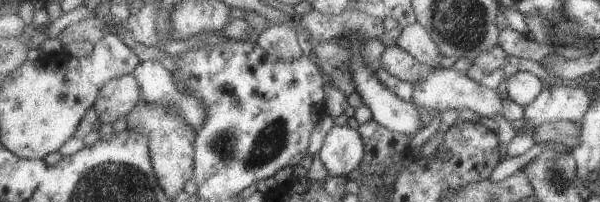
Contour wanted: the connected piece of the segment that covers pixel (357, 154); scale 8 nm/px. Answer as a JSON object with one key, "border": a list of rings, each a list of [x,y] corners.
{"border":[[[345,124],[328,133],[320,157],[331,176],[348,176],[360,167],[366,153],[367,144],[360,130]]]}

